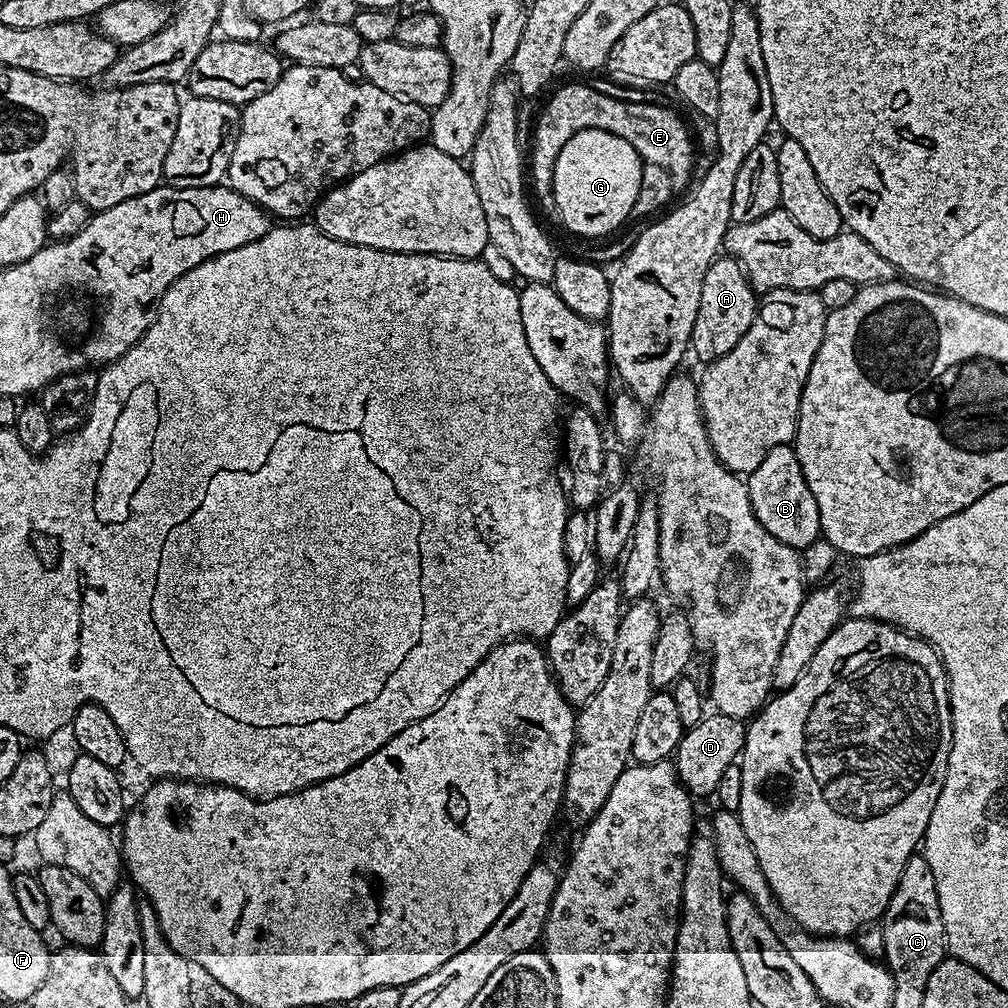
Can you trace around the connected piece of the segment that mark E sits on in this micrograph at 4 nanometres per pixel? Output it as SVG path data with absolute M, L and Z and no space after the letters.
M591 83L564 84L548 100L548 105L540 112L531 133L530 184L536 187L536 196L548 216L555 217L556 191L552 189L554 182L554 166L558 162L558 154L562 154L562 146L574 138L582 130L606 130L622 142L630 142L644 164L662 166L666 174L670 174L673 189L687 189L692 180L692 136L680 116L672 108L650 106L649 104L631 104L619 98L610 98L592 88Z

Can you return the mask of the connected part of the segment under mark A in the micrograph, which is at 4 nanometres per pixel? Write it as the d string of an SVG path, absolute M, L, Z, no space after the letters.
M717 258L712 261L702 282L702 302L698 302L698 318L694 318L690 345L691 355L696 355L701 365L713 364L718 358L730 354L738 342L742 342L742 334L746 334L746 330L750 330L750 326L758 320L756 299L758 293L737 260Z

